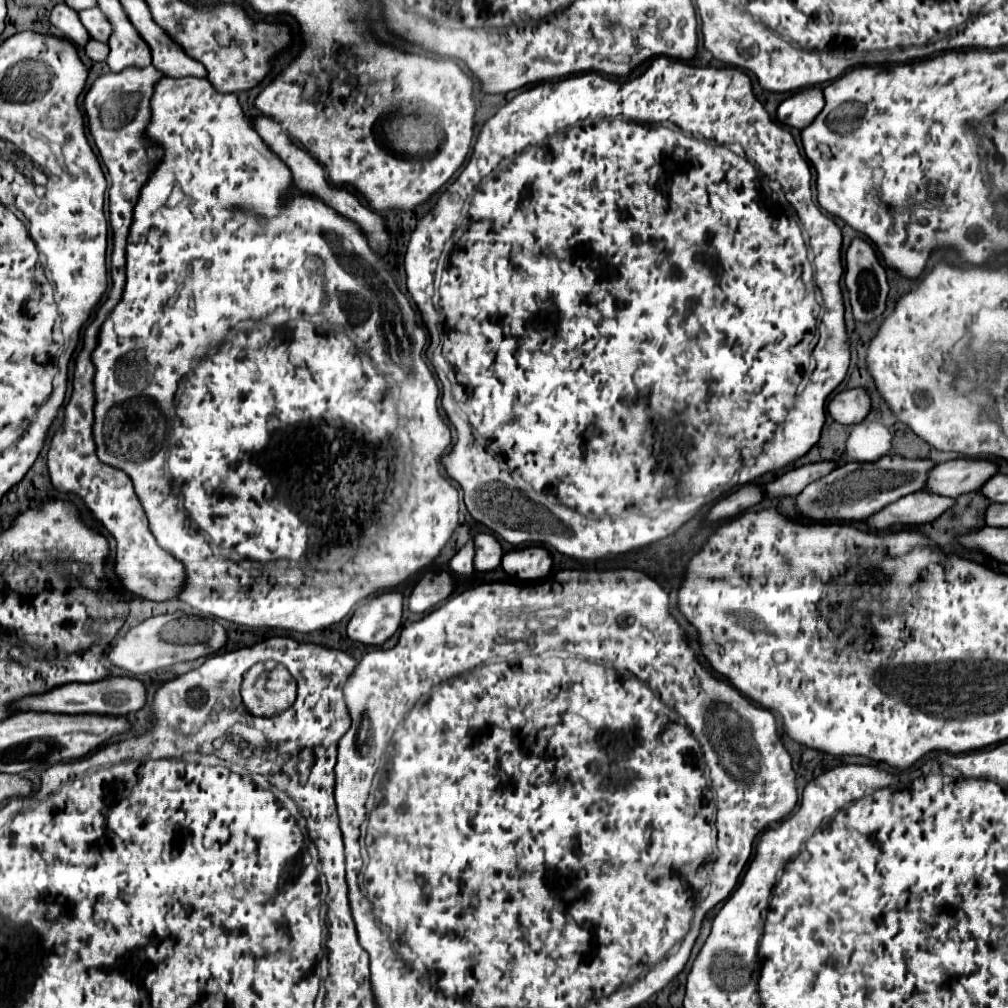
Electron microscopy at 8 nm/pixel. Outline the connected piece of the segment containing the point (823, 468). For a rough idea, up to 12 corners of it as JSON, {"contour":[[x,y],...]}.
{"contour":[[833,462],[789,470],[765,484],[765,498],[797,496],[807,484],[829,474]]}

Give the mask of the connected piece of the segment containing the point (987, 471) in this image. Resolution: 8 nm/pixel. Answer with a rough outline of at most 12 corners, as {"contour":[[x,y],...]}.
{"contour":[[951,460],[927,474],[925,492],[957,498],[997,472],[987,460]]}

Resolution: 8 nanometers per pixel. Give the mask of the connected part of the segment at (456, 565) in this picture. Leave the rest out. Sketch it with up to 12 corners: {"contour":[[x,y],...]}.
{"contour":[[469,540],[449,562],[457,576],[473,574],[473,542]]}

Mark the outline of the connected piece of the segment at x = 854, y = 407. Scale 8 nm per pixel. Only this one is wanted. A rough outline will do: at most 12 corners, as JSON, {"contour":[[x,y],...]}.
{"contour":[[865,390],[839,392],[827,406],[839,424],[859,424],[871,408]]}

